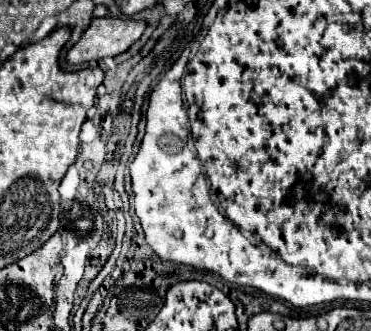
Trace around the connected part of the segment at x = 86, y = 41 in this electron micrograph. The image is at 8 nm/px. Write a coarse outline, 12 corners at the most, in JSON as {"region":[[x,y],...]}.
{"region":[[93,19],[67,61],[121,55],[147,21]]}

